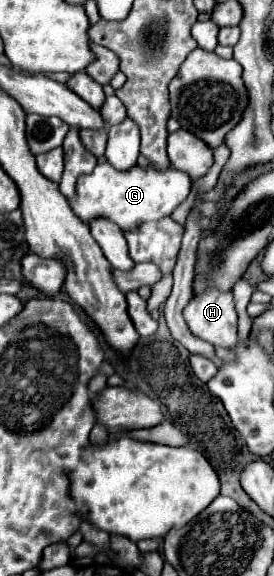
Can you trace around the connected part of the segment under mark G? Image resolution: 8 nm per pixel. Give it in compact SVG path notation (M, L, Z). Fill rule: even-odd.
M109 162L97 164L95 170L87 176L81 176L77 180L77 202L69 202L73 212L81 216L85 222L91 222L93 218L111 218L119 228L137 228L141 222L149 220L161 220L163 216L169 216L187 196L191 190L191 178L189 174L169 166L165 170L159 170L151 164L139 166L135 164L129 170L115 170Z

